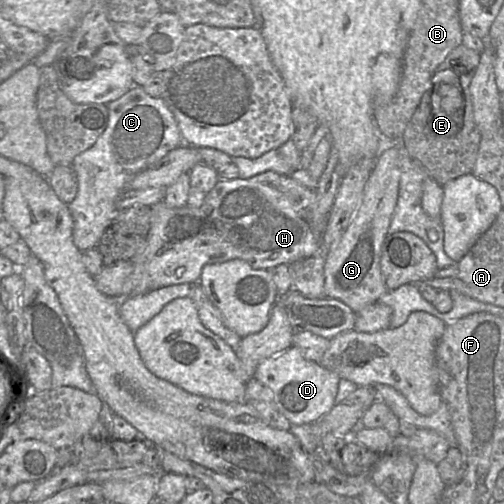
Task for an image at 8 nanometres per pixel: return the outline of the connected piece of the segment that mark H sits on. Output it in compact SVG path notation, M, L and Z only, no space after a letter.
M266 171L250 178L219 180L207 193L200 207L170 208L164 201L151 206L147 246L135 255L134 270L126 279L119 302L158 288L199 281L202 269L209 264L233 259L246 261L254 269L269 269L279 294L292 289L289 265L314 255L322 255L328 215L320 211L316 188L309 188L289 175Z

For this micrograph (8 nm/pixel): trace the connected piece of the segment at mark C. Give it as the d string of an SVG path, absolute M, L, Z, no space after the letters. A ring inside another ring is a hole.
M134 85L120 98L109 102L107 108L108 123L104 132L91 148L76 156L71 164L77 175L78 192L68 207L73 218L73 242L80 251L97 246L105 229L119 213L116 200L126 190L129 181L184 143L175 117L163 99L150 96L141 85Z

